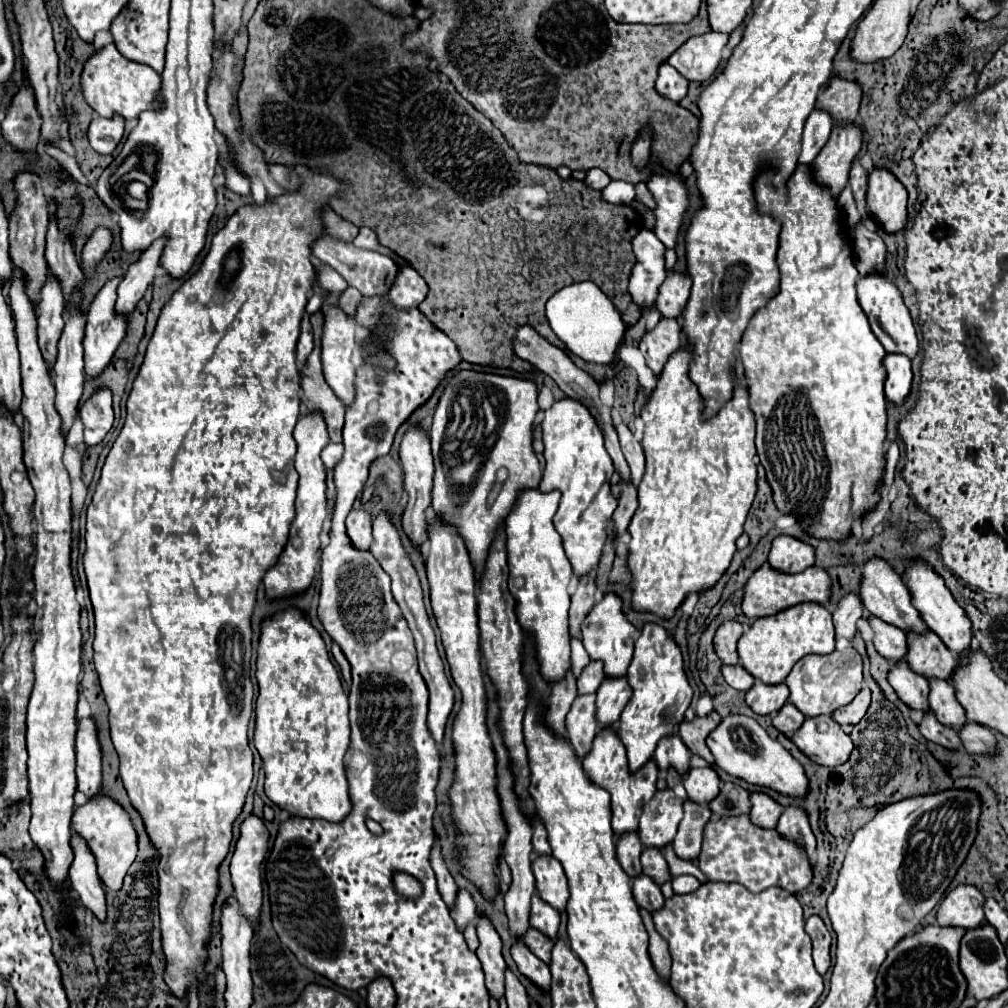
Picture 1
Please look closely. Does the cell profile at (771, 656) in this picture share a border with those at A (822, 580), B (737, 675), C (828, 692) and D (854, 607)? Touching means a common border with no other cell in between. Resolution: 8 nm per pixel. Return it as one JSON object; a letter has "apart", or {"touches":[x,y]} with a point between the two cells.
{"A":{"touches":[788,608]},"B":{"touches":[747,671]},"C":{"touches":[802,658]},"D":{"touches":[833,626]}}

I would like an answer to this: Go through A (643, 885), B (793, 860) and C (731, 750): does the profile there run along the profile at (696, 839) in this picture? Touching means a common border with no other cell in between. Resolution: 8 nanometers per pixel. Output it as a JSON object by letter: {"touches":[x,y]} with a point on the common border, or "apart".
{"A":"apart","B":{"touches":[703,837]},"C":"apart"}

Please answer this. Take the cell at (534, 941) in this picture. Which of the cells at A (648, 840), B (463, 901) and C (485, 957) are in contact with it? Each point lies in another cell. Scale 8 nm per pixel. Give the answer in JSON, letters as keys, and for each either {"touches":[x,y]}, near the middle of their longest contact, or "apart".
{"A":"apart","B":"apart","C":"apart"}

